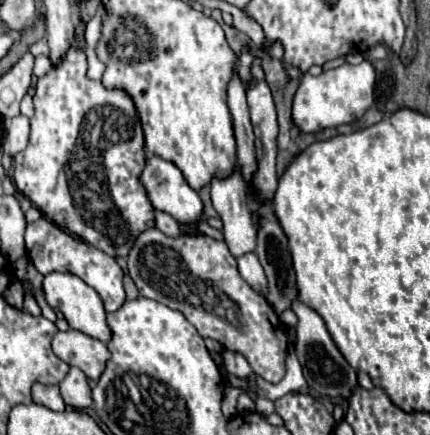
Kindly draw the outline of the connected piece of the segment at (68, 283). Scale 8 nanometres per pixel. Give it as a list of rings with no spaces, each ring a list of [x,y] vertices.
[[[52,272],[44,278],[44,292],[46,292],[46,302],[54,308],[60,310],[64,314],[64,318],[68,320],[70,328],[84,332],[100,342],[110,342],[112,340],[112,330],[106,322],[106,310],[104,310],[104,302],[98,296],[98,292],[88,286],[84,280],[80,280],[74,274],[66,274],[66,272]]]

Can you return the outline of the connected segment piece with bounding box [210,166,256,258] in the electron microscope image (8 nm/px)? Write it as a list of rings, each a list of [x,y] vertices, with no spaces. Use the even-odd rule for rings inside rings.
[[[238,166],[234,168],[232,176],[224,178],[224,180],[212,180],[210,186],[212,186],[212,204],[224,222],[224,236],[226,236],[226,244],[228,244],[232,256],[240,258],[248,252],[254,252],[254,248],[256,248],[256,226],[254,226],[254,220],[252,220],[252,214],[250,214],[250,208],[246,202],[244,178],[240,178]]]

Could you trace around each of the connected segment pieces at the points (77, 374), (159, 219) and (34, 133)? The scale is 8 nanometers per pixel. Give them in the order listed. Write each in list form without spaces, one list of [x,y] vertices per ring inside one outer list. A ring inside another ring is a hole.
[[[70,368],[68,376],[66,376],[64,382],[60,384],[60,392],[62,392],[64,402],[66,402],[70,408],[86,410],[86,408],[92,406],[88,378],[84,376],[84,372],[82,372],[80,368]]]
[[[156,212],[156,228],[162,230],[166,236],[172,236],[172,238],[180,236],[180,224],[170,214]]]
[[[70,48],[60,64],[56,64],[46,76],[38,78],[30,142],[24,152],[14,156],[12,178],[18,190],[38,206],[44,218],[112,258],[126,258],[136,238],[144,230],[154,228],[154,208],[144,184],[140,182],[140,174],[146,166],[142,124],[130,94],[118,88],[104,88],[102,82],[90,80],[86,68],[86,54],[80,48]]]

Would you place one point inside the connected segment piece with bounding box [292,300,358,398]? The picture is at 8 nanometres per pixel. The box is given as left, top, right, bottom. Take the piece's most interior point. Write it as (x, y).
(326, 371)

